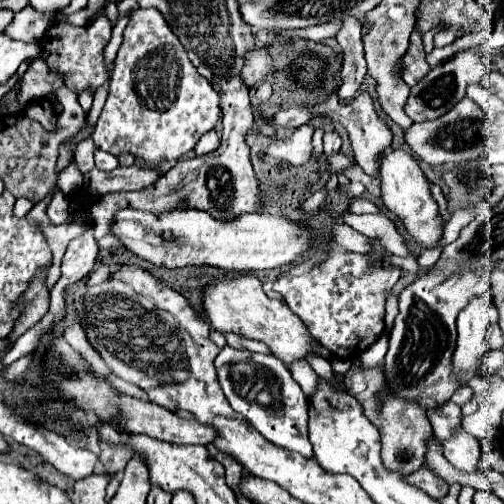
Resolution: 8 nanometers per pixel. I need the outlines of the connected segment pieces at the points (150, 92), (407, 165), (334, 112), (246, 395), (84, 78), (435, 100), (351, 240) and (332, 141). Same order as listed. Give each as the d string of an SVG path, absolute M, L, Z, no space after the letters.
M137 8L129 14L129 22L123 30L123 44L115 58L113 80L109 88L107 102L93 130L93 140L99 150L121 156L125 152L133 152L135 160L141 164L149 164L151 168L159 168L163 162L177 160L195 148L199 138L213 130L221 116L221 98L211 88L209 80L205 80L197 68L191 64L189 56L185 56L185 48L181 48L177 36L173 36L171 28L165 24L165 18L157 8Z
M393 150L381 160L379 168L379 180L381 180L381 200L387 206L389 212L393 212L401 222L405 232L421 244L423 248L435 246L435 242L441 238L441 218L437 214L437 204L429 194L429 186L425 182L425 176L417 164L417 160L405 152L405 150Z
M367 90L359 92L357 98L349 100L347 104L339 104L337 98L329 98L327 102L323 102L319 108L317 108L319 114L329 114L331 118L335 118L349 134L349 140L351 140L351 146L353 146L353 154L355 154L355 162L369 174L369 176L377 176L377 158L391 148L391 138L393 138L393 132L389 130L387 122L377 114L375 106L373 106L373 98Z
M225 346L215 358L215 368L219 384L235 412L243 414L275 446L313 458L307 438L307 396L279 358Z
M107 16L97 18L89 26L51 26L43 40L43 52L41 58L53 68L65 74L65 86L73 90L75 94L81 94L85 90L99 88L107 80L107 72L103 66L103 46L109 42L111 36L111 22Z
M465 50L455 54L453 58L437 64L423 80L419 80L409 94L409 100L405 104L405 112L413 122L425 122L425 120L435 120L449 112L463 96L469 84L479 82L485 74L485 66L481 62L481 52L475 50Z
M337 222L331 230L331 244L339 244L349 252L359 252L359 254L369 254L371 246L367 244L367 236L359 234L357 230L353 230L347 224Z
M325 132L323 144L325 144L325 154L327 154L327 156L333 156L333 154L337 154L337 150L341 148L341 138L339 138L339 134L335 134L335 132Z

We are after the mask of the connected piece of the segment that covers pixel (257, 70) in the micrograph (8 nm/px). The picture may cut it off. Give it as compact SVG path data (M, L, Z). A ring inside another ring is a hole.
M253 50L249 60L247 60L247 66L243 68L241 72L241 78L247 86L255 86L259 84L267 74L273 74L277 68L273 66L273 62L269 60L269 56L265 54L265 50Z

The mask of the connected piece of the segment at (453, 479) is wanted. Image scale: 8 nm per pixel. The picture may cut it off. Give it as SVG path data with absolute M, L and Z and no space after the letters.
M435 434L427 440L427 454L425 454L423 466L429 468L433 474L441 476L449 486L461 484L461 486L473 486L475 490L491 491L489 484L487 484L487 478L483 474L475 476L475 474L459 472L445 460L445 456L441 456L441 440Z

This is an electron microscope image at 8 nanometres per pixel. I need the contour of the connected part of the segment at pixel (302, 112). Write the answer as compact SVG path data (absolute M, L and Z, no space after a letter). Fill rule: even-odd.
M289 108L281 110L272 118L272 123L277 127L299 128L309 120L309 110L305 108Z

